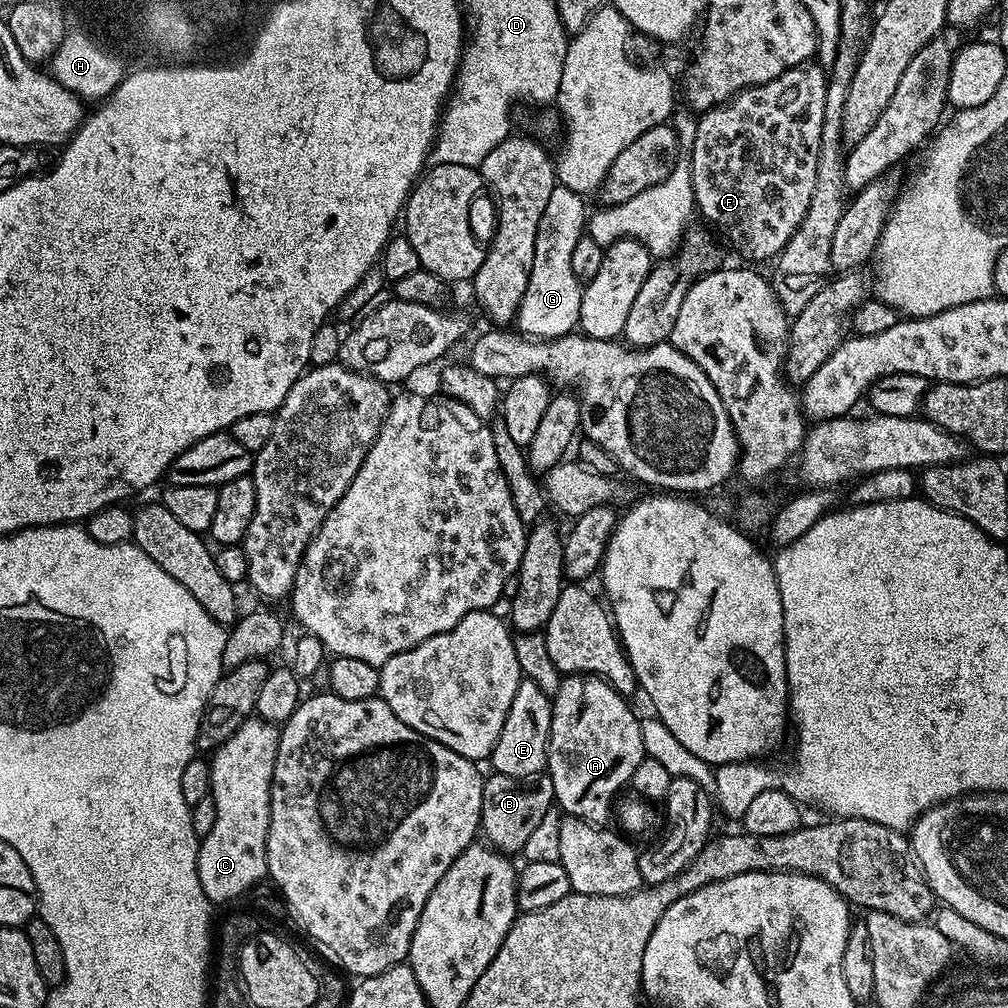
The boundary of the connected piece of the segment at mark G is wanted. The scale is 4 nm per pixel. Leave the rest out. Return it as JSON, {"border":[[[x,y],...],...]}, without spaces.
{"border":[[[558,184],[550,192],[550,197],[546,202],[546,207],[542,212],[542,218],[538,218],[538,239],[534,241],[534,266],[530,266],[530,274],[526,282],[526,292],[522,294],[522,302],[516,311],[516,318],[514,321],[515,327],[520,327],[519,331],[525,337],[535,338],[538,340],[557,340],[559,336],[567,336],[573,331],[580,323],[580,311],[582,310],[582,285],[578,278],[574,278],[574,270],[570,263],[574,246],[578,242],[578,238],[582,238],[586,234],[586,211],[584,212],[585,199],[578,193],[570,190],[568,187]]]}

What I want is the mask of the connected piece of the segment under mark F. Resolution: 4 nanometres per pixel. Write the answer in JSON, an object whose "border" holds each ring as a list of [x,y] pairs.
{"border":[[[809,62],[786,70],[770,82],[742,89],[731,100],[697,119],[694,146],[687,157],[694,182],[696,212],[704,215],[713,224],[711,227],[732,243],[738,255],[748,260],[771,261],[788,245],[802,218],[806,218],[814,194],[827,93],[825,69]]]}

